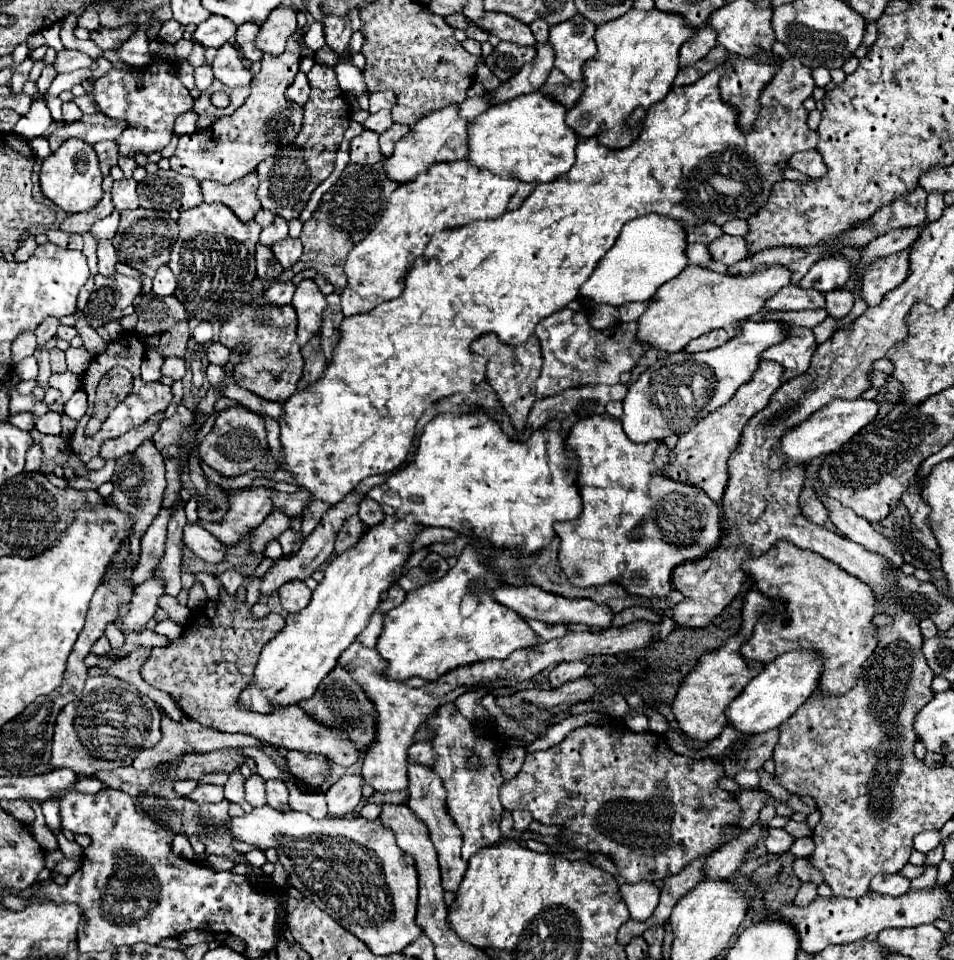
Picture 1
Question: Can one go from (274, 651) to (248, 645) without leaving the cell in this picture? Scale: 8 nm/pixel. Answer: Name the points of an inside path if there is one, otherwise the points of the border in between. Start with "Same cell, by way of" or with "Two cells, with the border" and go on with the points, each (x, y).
Two cells, with the border (286, 618), (283, 630), (268, 644), (265, 644), (265, 647), (261, 650), (253, 679), (245, 688), (245, 691), (241, 692), (239, 699)

